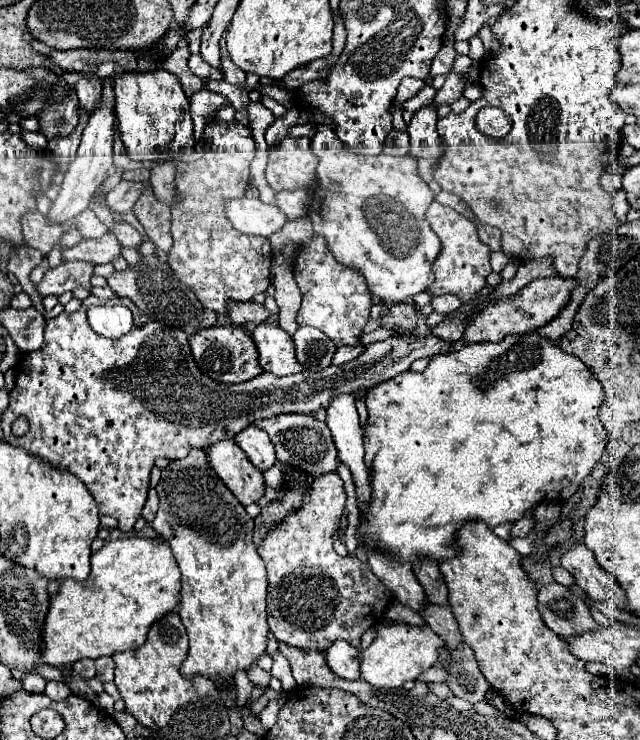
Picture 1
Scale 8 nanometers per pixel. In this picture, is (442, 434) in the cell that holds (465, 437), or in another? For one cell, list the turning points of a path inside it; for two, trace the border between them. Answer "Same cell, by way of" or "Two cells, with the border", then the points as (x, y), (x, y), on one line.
Same cell, by way of (453, 433)

